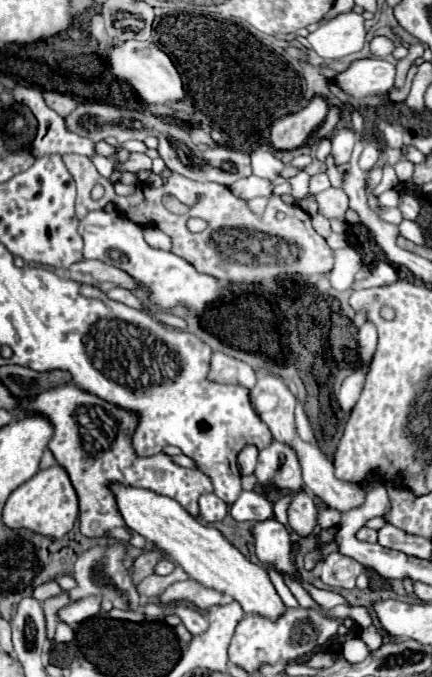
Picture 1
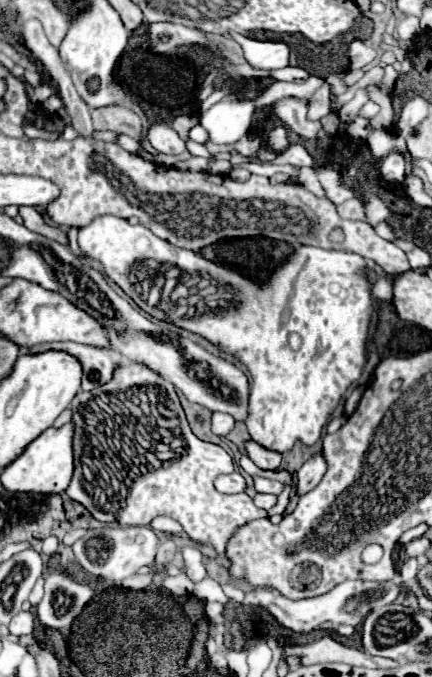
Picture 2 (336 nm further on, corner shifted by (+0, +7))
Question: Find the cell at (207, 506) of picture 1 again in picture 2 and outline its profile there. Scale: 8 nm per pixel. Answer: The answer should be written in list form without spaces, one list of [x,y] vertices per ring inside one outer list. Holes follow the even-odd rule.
[[[238,471],[228,473],[228,475],[220,475],[214,481],[214,485],[216,485],[216,489],[220,493],[240,493],[240,491],[246,489],[246,481],[244,481],[244,477]]]

